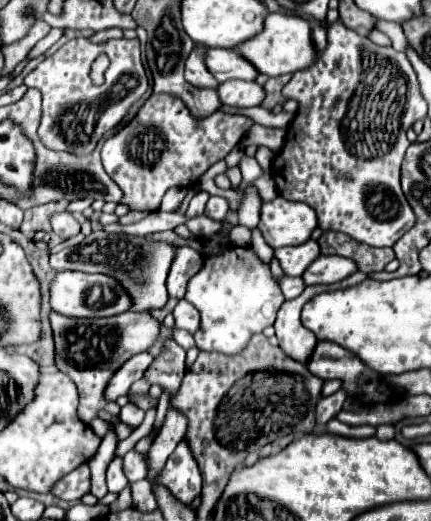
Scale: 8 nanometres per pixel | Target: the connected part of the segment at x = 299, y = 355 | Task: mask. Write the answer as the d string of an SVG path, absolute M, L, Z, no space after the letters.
M357 271L354 275L331 285L312 285L307 286L304 292L295 299L288 299L282 303L274 329L276 329L276 337L280 341L280 347L284 349L284 353L292 355L294 359L300 359L302 363L308 361L308 355L312 353L312 347L316 345L316 335L312 335L312 331L308 331L302 321L300 321L300 311L312 297L317 294L334 291L338 289L346 289L360 284L368 277L367 274Z

